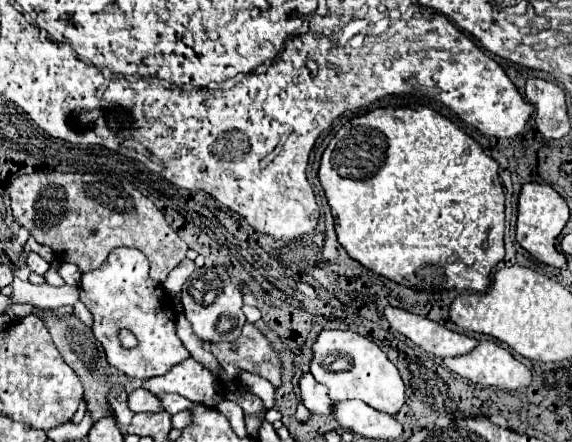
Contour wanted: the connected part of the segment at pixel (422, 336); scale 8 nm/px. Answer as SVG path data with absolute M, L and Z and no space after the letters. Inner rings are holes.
M388 306L384 310L384 316L396 332L404 334L414 344L424 348L428 354L434 354L438 358L464 356L478 346L478 340L472 336L452 332L446 326L440 326L428 318L416 316L400 308Z

